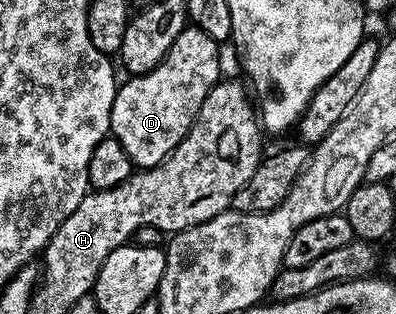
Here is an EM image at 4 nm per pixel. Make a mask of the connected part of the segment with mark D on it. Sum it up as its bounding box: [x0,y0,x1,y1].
[110,26,219,169]

